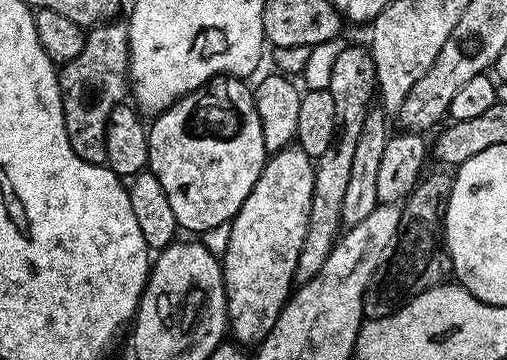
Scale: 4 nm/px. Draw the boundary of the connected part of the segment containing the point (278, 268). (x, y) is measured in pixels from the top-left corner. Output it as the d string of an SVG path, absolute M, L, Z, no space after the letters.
M296 145L272 152L266 158L265 168L259 173L251 193L247 193L243 205L230 222L230 241L227 242L221 259L221 272L225 278L225 296L229 310L228 330L238 344L260 344L289 301L291 288L294 286L293 274L299 271L301 250L305 248L305 240L309 234L311 197L315 185L314 166L314 160Z

